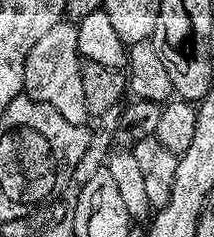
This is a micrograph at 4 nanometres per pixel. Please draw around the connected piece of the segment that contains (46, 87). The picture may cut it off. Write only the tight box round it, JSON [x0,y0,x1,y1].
[23,20,89,125]

